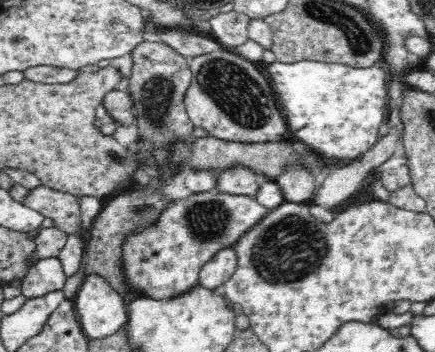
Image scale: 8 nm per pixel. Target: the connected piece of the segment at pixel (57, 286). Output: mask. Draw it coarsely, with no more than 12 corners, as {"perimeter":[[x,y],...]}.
{"perimeter":[[59,258],[39,260],[26,270],[27,299],[63,290],[67,274]]}

